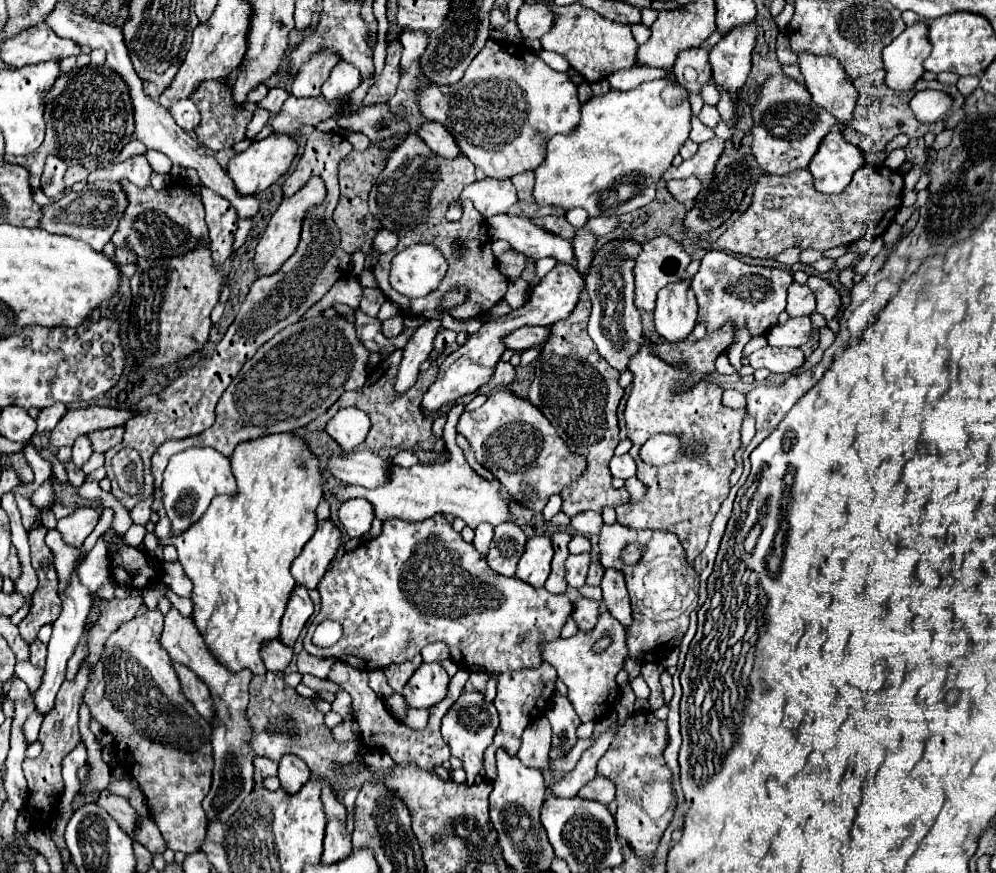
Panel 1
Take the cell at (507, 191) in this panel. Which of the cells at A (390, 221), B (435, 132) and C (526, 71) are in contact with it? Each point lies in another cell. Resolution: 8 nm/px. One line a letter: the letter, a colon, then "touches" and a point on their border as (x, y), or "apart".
A: touches (475, 208)
B: apart
C: touches (498, 177)

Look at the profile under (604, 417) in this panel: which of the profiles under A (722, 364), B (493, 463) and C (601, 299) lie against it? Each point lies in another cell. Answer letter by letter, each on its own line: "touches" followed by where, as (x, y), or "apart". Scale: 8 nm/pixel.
A: apart
B: touches (563, 441)
C: touches (595, 344)

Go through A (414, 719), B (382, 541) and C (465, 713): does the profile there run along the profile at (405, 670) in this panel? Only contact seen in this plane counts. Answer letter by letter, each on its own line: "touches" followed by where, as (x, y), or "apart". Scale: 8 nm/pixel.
A: apart
B: touches (402, 662)
C: apart

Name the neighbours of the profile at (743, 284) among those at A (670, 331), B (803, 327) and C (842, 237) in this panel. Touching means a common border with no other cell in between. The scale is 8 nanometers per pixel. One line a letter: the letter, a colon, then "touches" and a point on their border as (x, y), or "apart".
A: touches (696, 299)
B: touches (770, 328)
C: touches (723, 250)

